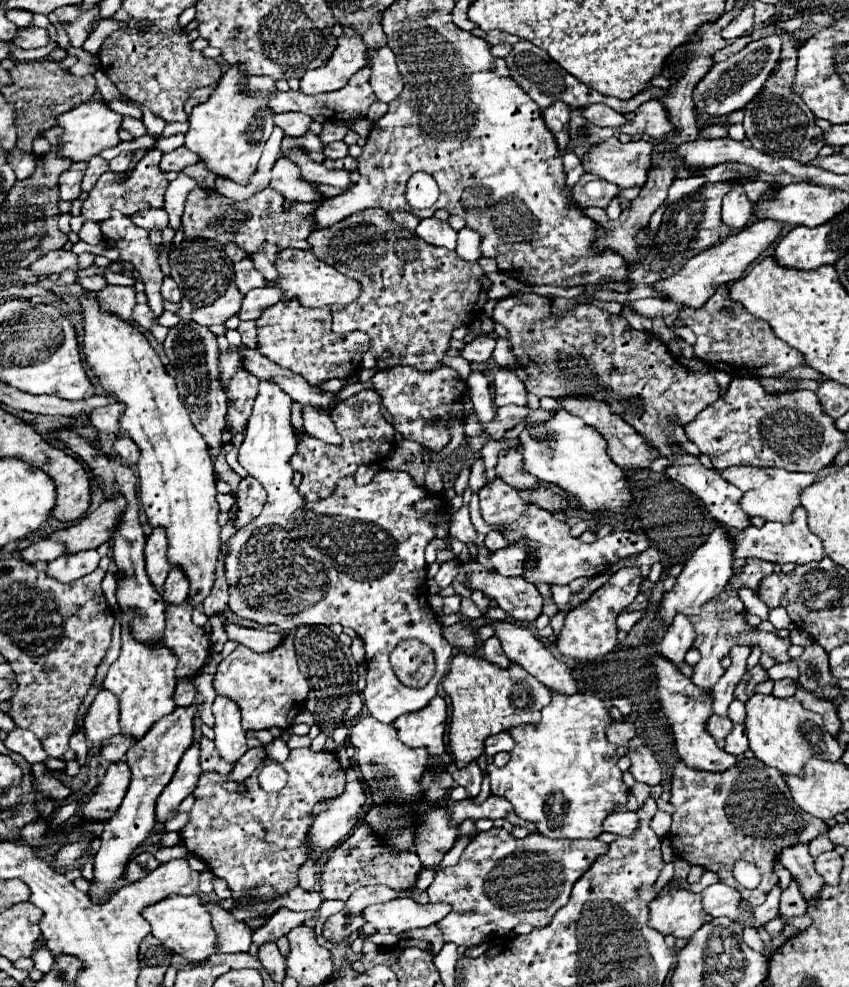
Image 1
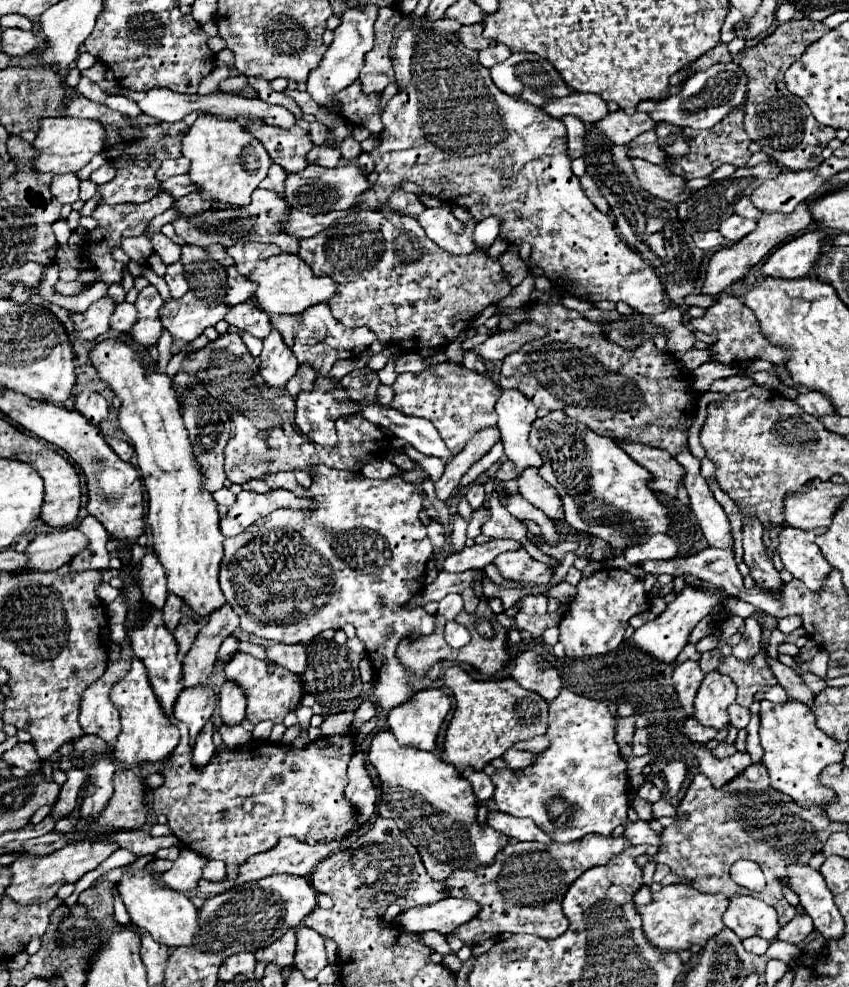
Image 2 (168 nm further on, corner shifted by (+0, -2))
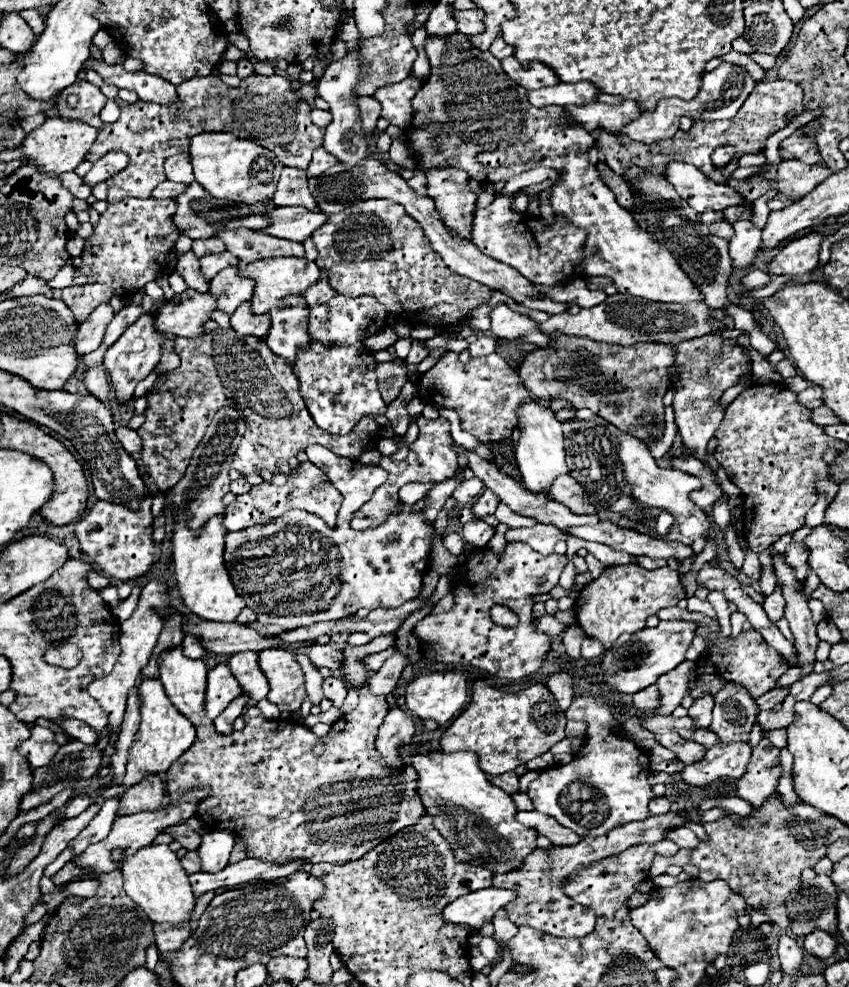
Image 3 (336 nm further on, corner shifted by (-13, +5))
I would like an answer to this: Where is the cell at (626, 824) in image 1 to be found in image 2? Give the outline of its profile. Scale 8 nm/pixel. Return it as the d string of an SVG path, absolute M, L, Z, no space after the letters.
M639 820L639 822L627 822L627 828L625 828L625 836L631 840L631 844L651 844L651 846L661 846L661 834L653 832L649 828L647 822Z

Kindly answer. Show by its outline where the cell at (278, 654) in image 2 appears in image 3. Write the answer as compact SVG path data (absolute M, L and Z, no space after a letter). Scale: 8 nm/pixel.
M312 643L302 647L304 655L308 655L308 659L316 665L316 667L328 667L328 669L338 669L342 663L342 647L344 645L336 645L336 643L328 643L328 645L320 645L320 643Z

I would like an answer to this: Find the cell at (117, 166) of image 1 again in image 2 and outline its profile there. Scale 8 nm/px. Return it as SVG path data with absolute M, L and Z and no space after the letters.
M103 164L101 168L97 168L97 170L89 176L89 180L95 182L95 184L107 184L109 180L113 180L113 176L115 176L115 168L113 168L111 164Z

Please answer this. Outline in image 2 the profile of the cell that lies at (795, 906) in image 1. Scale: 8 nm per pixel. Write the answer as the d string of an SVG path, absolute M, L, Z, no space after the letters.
M803 914L803 916L795 916L787 926L783 926L781 930L779 930L779 940L783 940L783 942L789 942L789 944L801 944L811 932L813 932L815 928L813 928L813 922L811 922L811 916L807 916L807 914Z

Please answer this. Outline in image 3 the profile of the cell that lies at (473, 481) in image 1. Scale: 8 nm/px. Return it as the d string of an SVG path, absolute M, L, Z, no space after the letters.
M486 489L486 491L476 499L476 503L472 505L472 511L474 511L476 517L484 517L484 515L494 513L496 507L498 507L498 503L500 503L500 499L498 499L490 489Z

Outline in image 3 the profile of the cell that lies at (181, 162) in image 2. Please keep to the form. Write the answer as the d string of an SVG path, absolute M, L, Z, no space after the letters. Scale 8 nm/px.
M178 153L178 155L168 157L164 167L166 167L166 177L170 181L180 181L180 183L192 183L194 181L192 163L190 163L188 153Z

